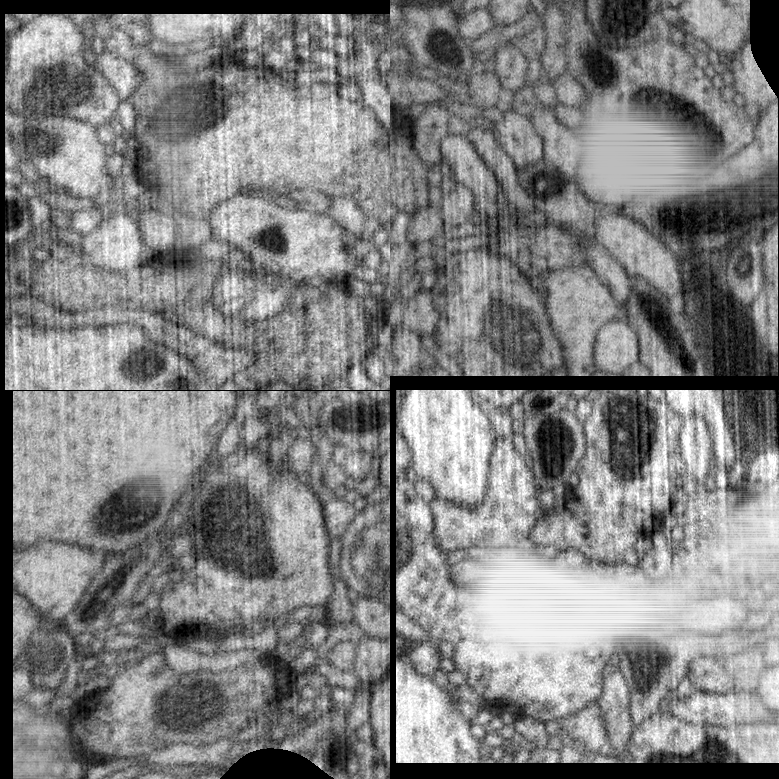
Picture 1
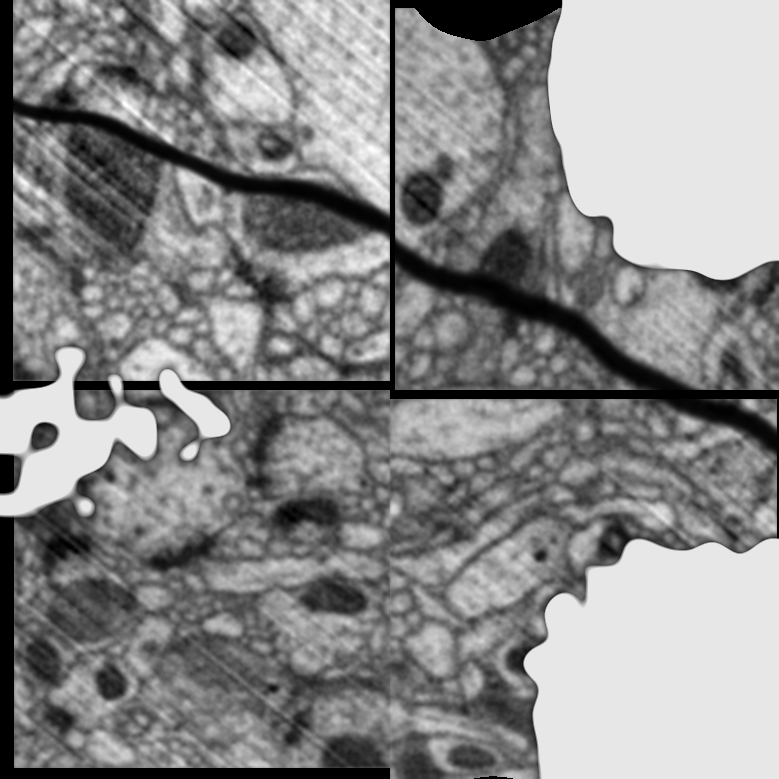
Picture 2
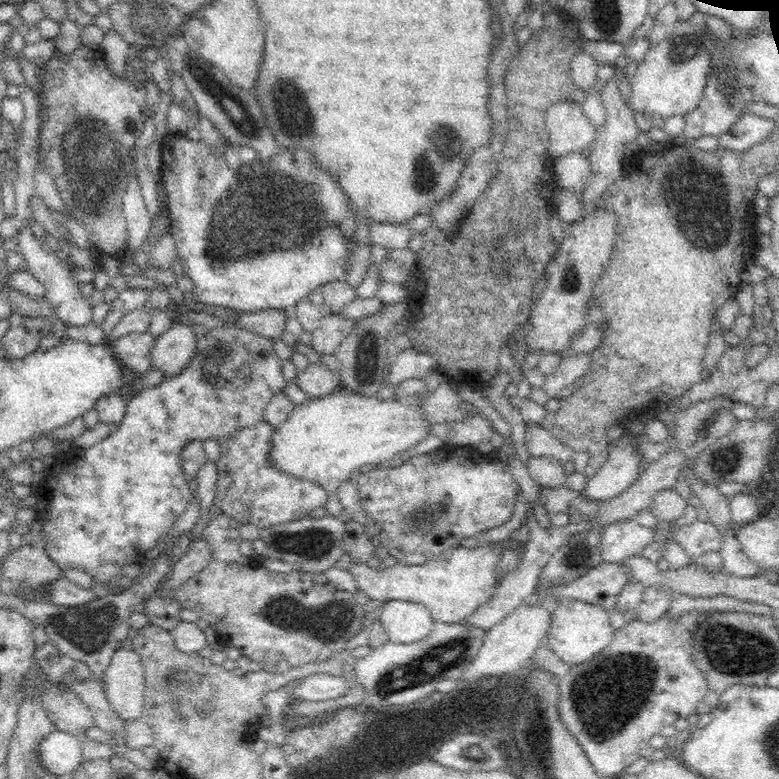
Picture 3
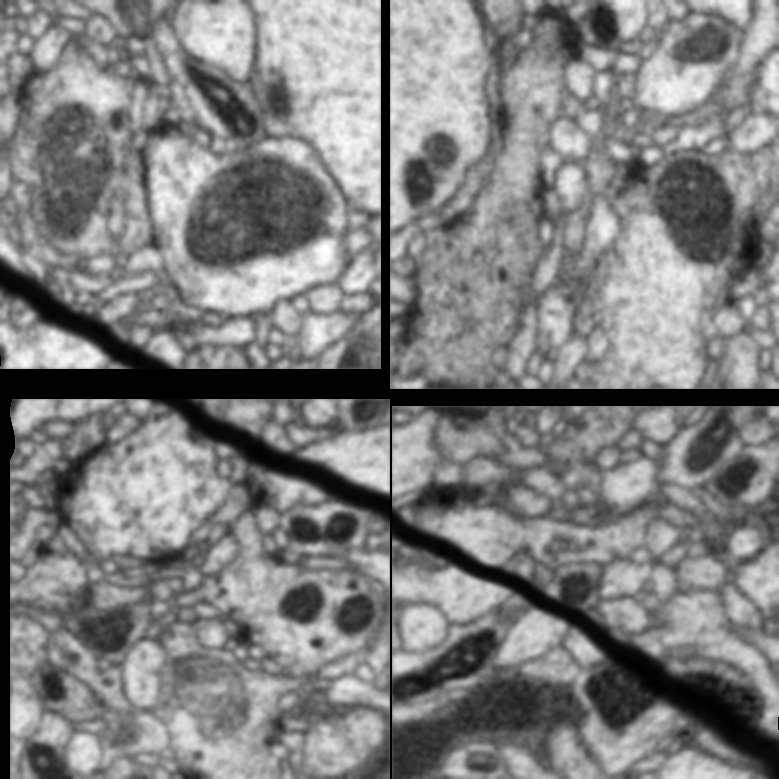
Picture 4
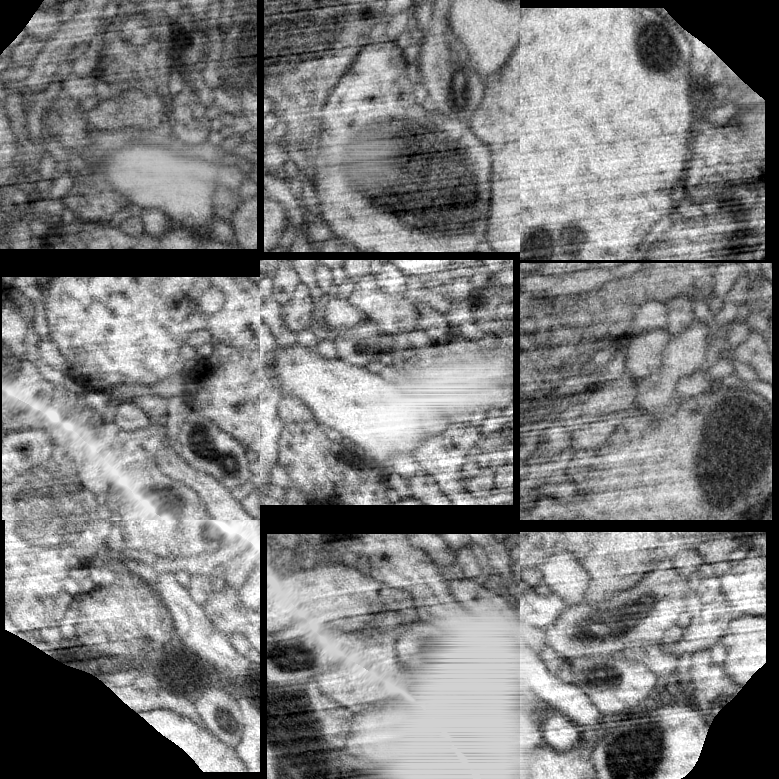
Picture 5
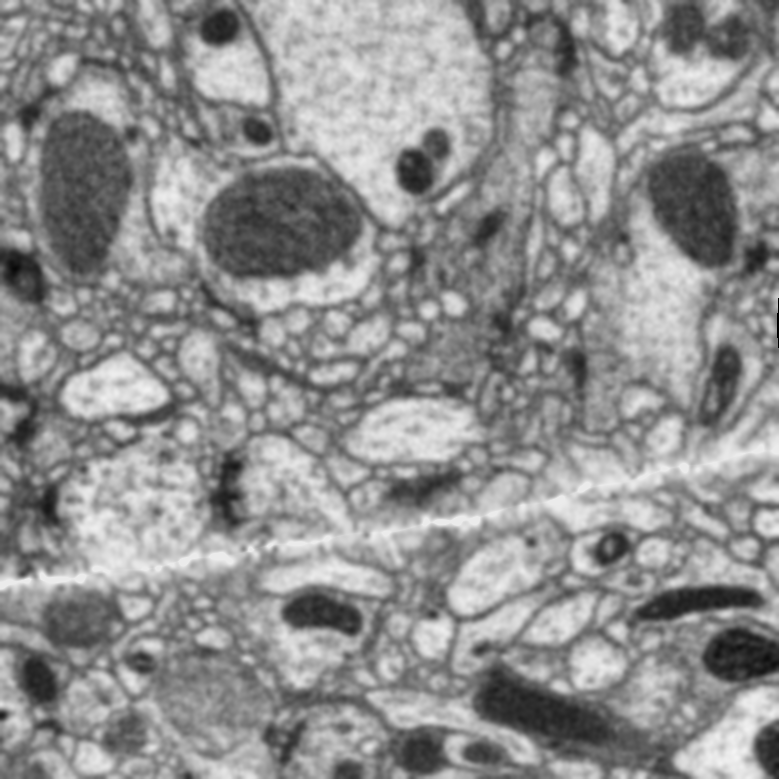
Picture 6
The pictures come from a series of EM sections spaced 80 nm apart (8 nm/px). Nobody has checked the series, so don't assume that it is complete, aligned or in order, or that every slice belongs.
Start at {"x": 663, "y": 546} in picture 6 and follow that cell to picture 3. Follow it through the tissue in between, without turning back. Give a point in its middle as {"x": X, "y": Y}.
{"x": 620, "y": 542}

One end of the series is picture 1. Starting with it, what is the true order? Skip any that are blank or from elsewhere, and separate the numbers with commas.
1, 3, 4, 5, 6, 2

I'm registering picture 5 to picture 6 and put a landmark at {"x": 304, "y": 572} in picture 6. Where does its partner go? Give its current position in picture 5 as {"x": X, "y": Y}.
{"x": 190, "y": 480}

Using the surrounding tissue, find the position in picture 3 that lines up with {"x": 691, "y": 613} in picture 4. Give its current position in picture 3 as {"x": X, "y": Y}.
{"x": 703, "y": 574}

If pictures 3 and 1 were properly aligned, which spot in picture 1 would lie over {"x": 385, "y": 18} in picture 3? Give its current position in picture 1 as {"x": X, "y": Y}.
{"x": 32, "y": 420}

